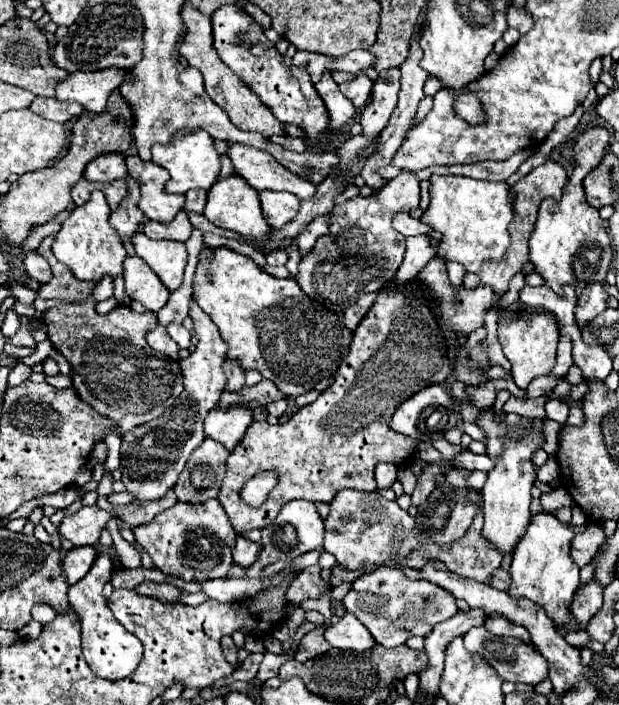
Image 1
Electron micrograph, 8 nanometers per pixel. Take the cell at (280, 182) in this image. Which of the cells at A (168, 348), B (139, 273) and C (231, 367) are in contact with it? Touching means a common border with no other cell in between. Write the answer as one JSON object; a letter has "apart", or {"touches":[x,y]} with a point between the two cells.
{"A":"apart","B":"apart","C":"apart"}

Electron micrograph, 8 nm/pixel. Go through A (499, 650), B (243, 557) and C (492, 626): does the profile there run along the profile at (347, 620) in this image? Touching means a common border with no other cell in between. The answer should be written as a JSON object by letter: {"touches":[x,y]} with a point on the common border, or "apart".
{"A":"apart","B":"apart","C":"apart"}

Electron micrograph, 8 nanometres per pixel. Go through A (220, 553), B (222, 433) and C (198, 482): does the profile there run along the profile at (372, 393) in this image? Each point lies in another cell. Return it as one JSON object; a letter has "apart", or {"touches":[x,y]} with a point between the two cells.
{"A":{"touches":[221,505]},"B":{"touches":[243,436]},"C":{"touches":[224,474]}}

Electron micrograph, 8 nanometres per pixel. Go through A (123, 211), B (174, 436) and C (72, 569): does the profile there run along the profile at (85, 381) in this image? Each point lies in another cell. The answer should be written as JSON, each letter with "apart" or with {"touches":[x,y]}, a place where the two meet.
{"A":"apart","B":{"touches":[169,404]},"C":"apart"}

